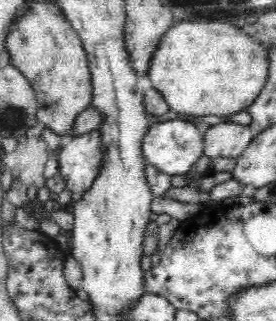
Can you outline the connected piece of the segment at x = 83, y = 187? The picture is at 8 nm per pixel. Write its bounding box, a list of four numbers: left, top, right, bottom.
[57,128,106,193]

